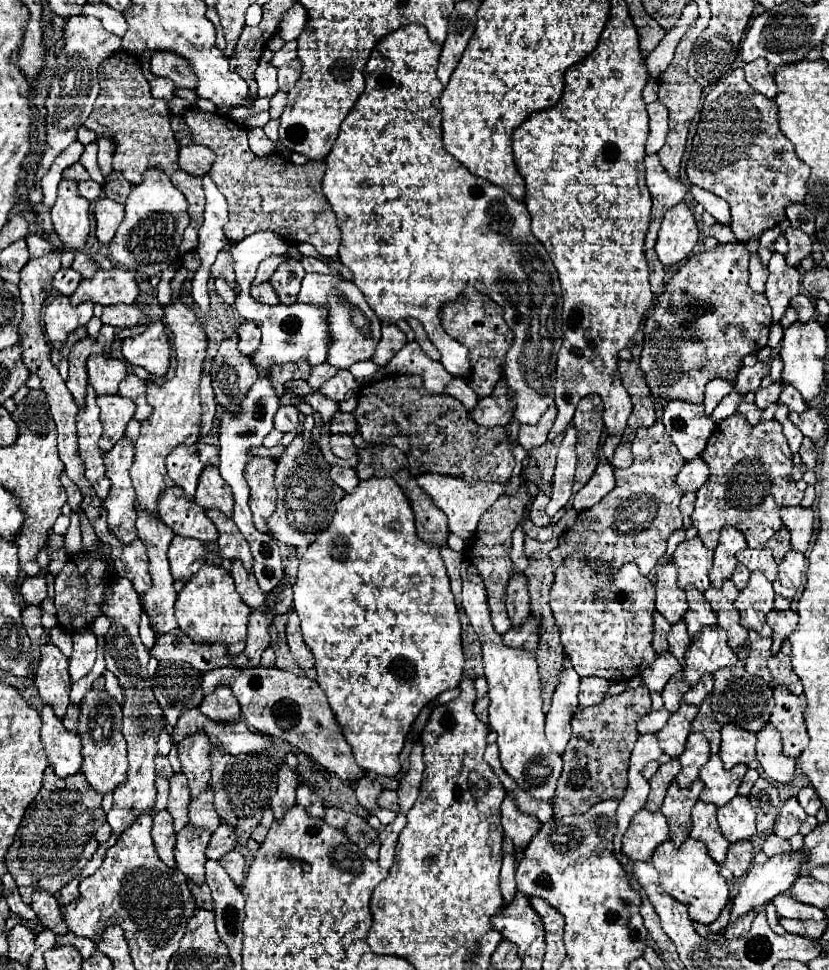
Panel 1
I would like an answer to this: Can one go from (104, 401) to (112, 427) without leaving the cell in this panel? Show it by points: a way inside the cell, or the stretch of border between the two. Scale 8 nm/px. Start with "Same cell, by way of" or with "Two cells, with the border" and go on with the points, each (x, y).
Same cell, by way of (106, 415)

